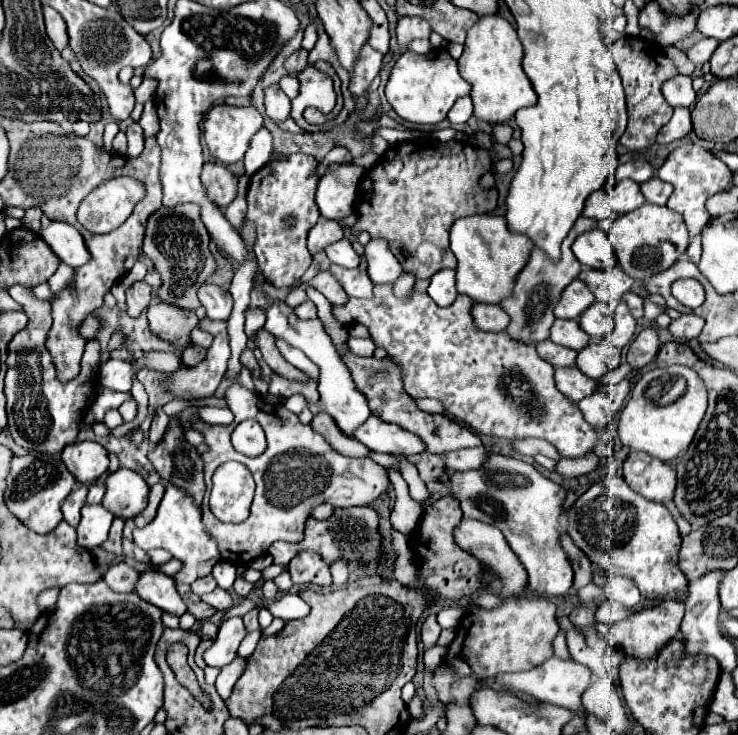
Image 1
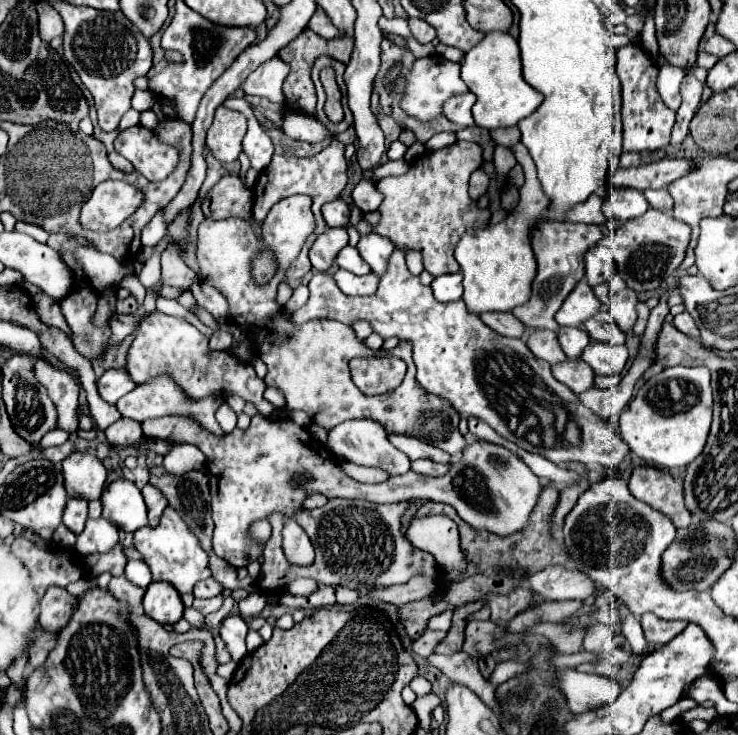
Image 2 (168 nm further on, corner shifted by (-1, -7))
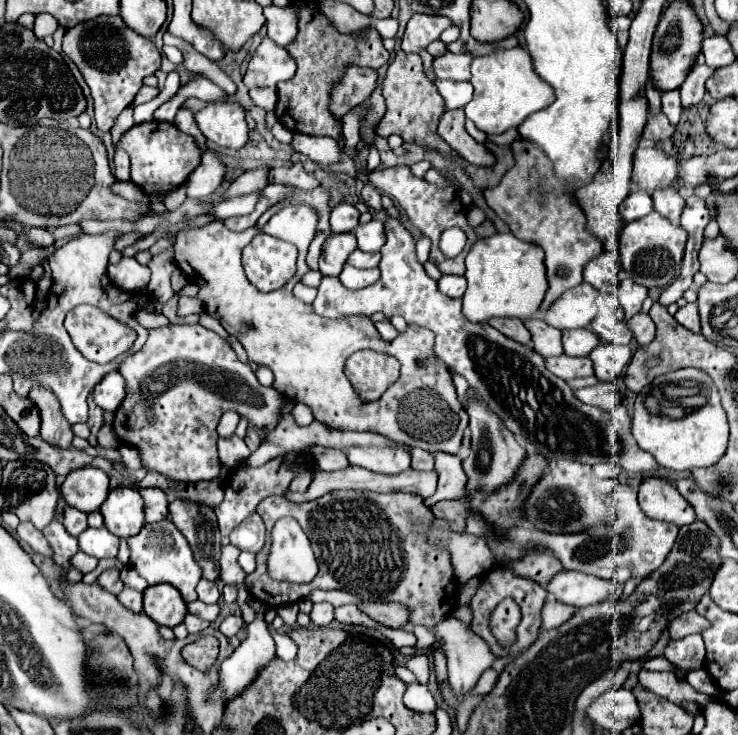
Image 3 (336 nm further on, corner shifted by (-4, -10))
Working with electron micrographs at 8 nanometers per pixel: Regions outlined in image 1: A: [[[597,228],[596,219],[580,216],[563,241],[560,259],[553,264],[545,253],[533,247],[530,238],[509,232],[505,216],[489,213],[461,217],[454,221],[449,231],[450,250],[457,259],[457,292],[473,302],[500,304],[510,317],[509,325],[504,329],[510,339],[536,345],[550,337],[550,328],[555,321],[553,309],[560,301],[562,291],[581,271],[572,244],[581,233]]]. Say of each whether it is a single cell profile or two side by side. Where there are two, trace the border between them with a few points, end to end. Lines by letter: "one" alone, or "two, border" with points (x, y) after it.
A: two, border (533, 247), (526, 264), (516, 274), (512, 282), (511, 292), (498, 303)

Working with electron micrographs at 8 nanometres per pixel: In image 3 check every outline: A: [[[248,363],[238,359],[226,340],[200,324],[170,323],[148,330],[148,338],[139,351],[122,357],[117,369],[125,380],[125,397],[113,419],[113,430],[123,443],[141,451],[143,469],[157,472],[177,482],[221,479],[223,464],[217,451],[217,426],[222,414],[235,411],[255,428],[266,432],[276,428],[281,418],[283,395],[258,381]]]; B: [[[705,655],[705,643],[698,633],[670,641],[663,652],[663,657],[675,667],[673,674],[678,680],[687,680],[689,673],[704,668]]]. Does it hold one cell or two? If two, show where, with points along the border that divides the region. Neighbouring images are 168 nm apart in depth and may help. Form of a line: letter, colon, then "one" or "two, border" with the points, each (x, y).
A: one
B: one

